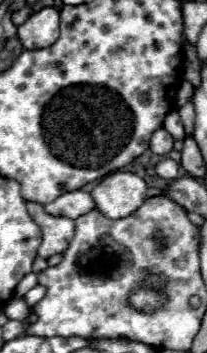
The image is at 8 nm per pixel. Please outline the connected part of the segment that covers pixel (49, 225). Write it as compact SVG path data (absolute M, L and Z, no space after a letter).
M27 202L27 210L29 216L39 224L41 234L43 234L43 242L39 246L39 256L41 258L51 258L53 254L63 254L75 234L75 224L69 218L55 218L51 214L45 212L45 208L37 202Z

